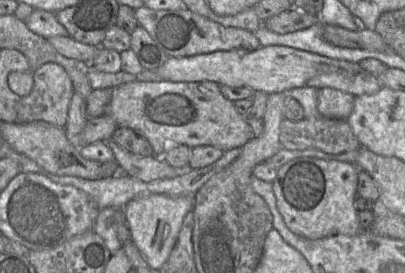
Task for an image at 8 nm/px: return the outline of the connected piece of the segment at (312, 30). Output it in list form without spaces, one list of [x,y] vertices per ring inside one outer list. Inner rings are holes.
[[[318,21],[314,25],[293,32],[276,33],[266,28],[262,22],[256,32],[262,45],[283,45],[293,47],[333,59],[346,60],[359,63],[361,60],[360,50],[332,45],[322,36],[323,23]]]

